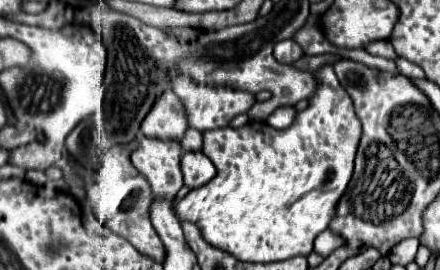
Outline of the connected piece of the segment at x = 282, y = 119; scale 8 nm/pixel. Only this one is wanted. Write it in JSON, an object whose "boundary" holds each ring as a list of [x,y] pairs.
{"boundary":[[[278,107],[270,117],[268,117],[268,123],[276,129],[284,129],[284,127],[290,127],[292,125],[292,119],[298,111],[294,107]]]}

